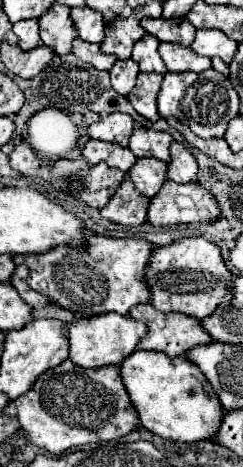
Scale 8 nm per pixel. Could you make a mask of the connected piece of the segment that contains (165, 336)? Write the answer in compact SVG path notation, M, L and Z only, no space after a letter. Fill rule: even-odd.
M138 304L130 310L130 316L144 322L148 328L146 338L140 342L140 348L144 350L158 350L174 358L198 344L212 342L212 338L202 330L200 320L186 314L164 314L150 304Z

